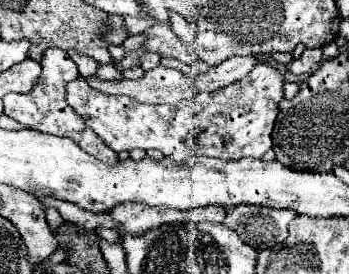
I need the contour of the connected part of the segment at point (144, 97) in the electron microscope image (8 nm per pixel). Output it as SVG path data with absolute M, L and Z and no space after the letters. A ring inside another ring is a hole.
M157 65L155 69L147 71L137 81L99 81L95 77L89 77L87 83L103 93L111 95L127 95L139 103L177 103L181 99L189 99L197 95L195 89L195 77L185 77L183 73L175 69L167 69L163 65Z

